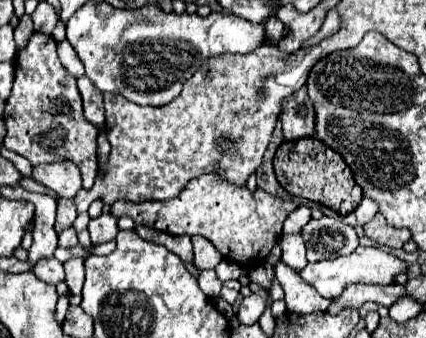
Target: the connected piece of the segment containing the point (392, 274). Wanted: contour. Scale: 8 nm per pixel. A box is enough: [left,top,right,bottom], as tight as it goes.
[300,246,408,298]

